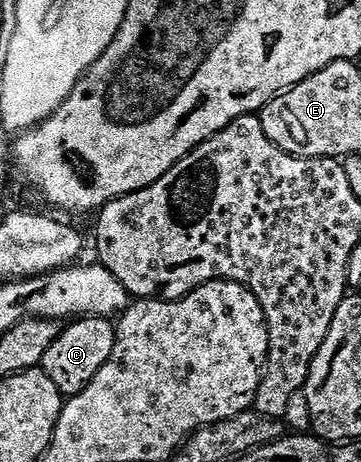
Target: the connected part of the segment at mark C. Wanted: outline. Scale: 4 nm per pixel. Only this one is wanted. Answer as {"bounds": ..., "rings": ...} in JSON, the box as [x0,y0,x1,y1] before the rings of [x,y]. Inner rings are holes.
{"bounds":[40,317,118,397],"rings":[[[78,317],[67,322],[61,333],[48,345],[48,353],[44,353],[40,370],[52,377],[52,385],[63,397],[80,393],[90,384],[92,377],[104,369],[104,361],[112,357],[112,349],[118,336],[115,324],[106,317]]]}

